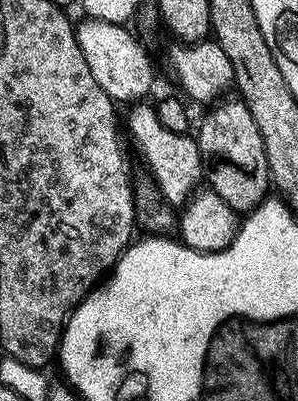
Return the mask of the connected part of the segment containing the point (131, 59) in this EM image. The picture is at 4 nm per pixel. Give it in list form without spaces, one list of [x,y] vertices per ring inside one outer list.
[[[85,17],[82,20],[75,25],[76,39],[98,86],[118,104],[132,104],[149,97],[154,86],[154,70],[145,50],[126,30],[128,28],[96,18]]]

